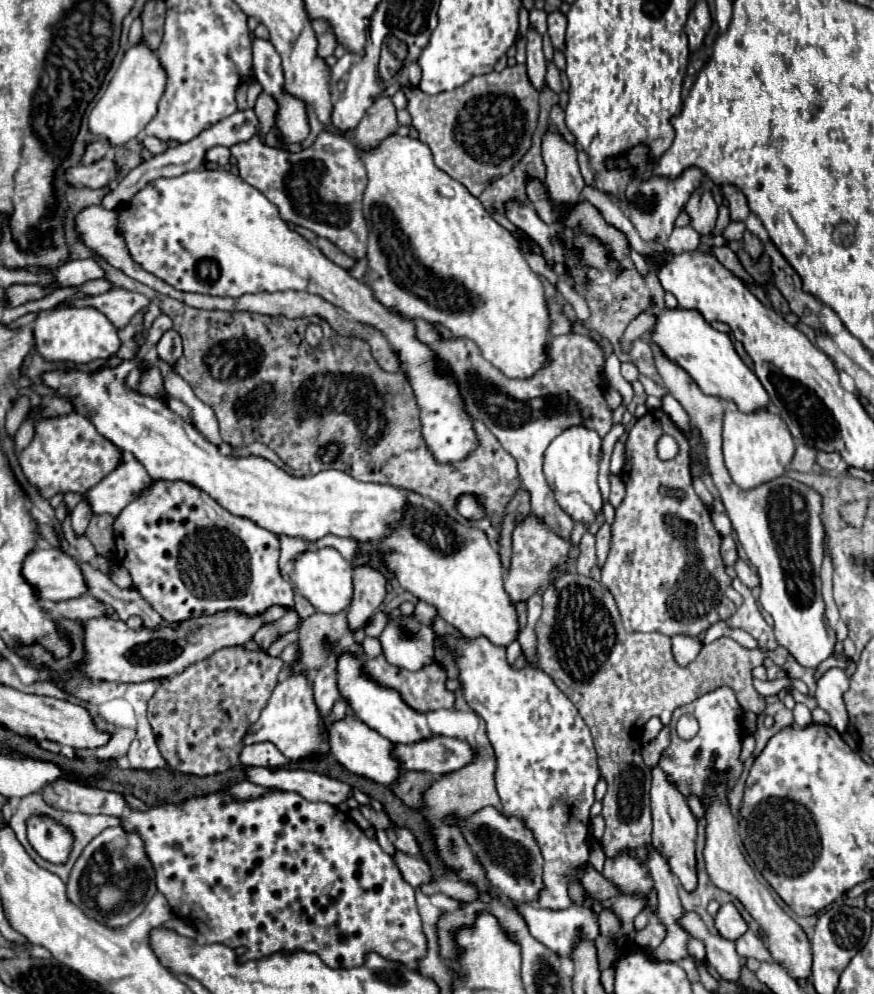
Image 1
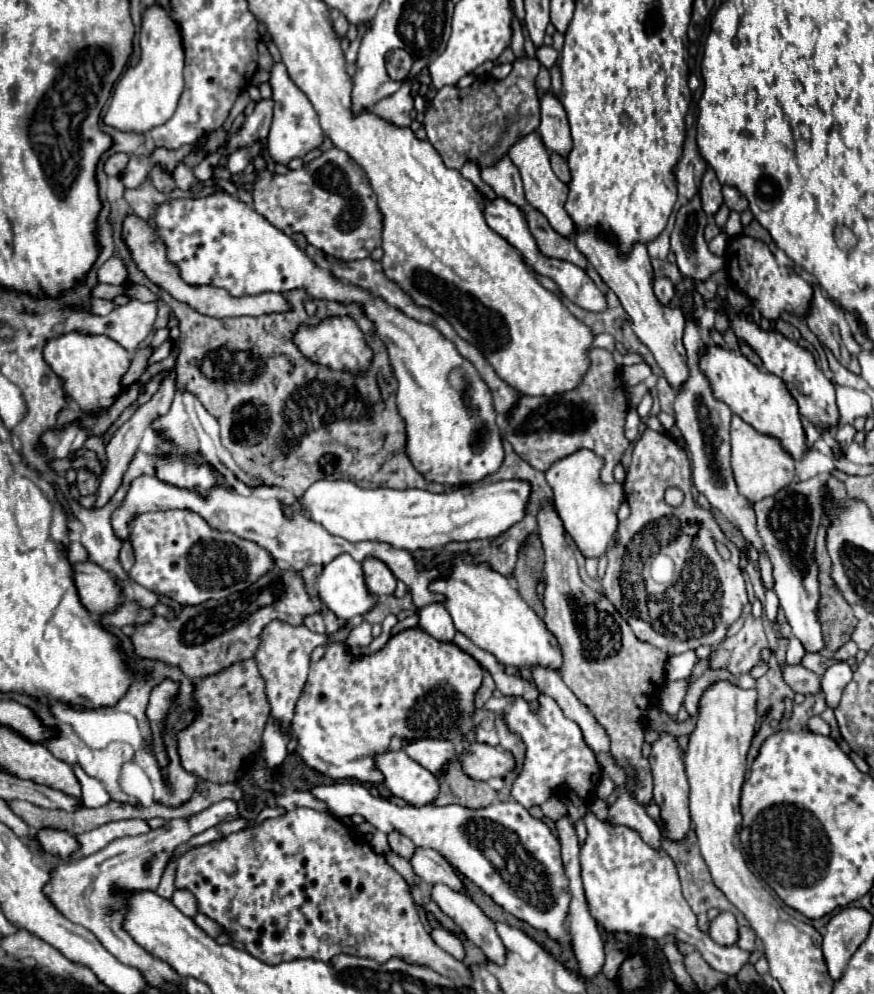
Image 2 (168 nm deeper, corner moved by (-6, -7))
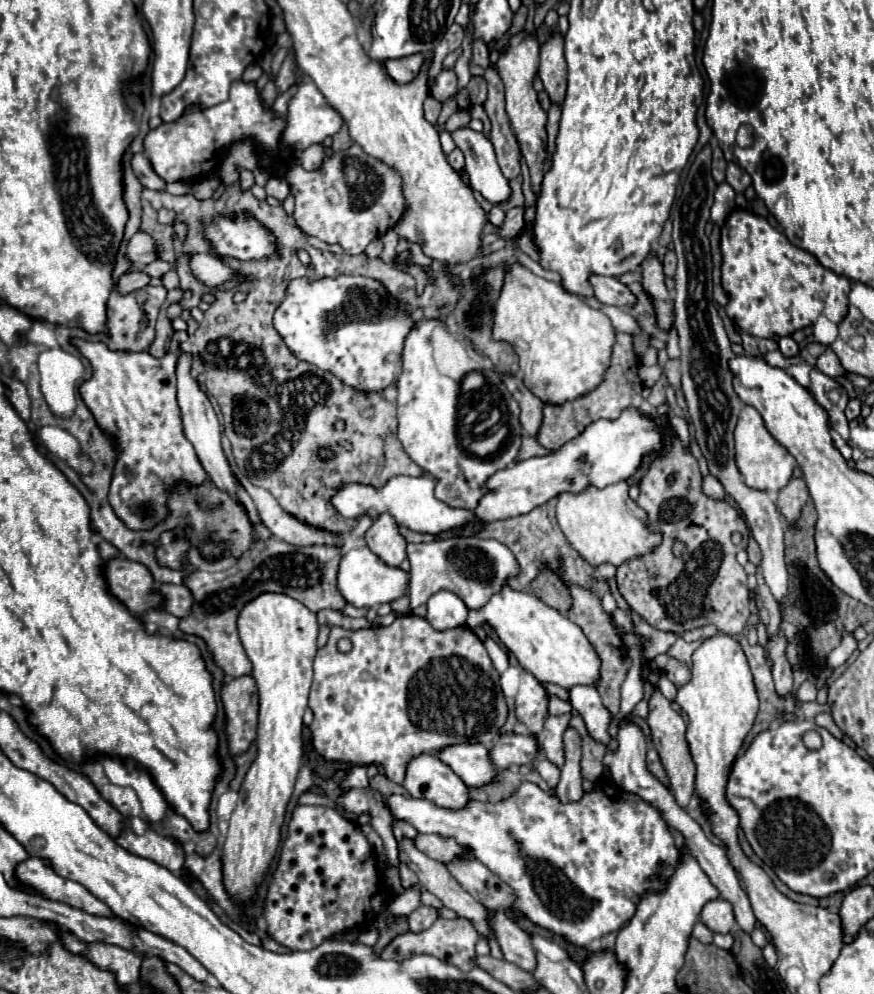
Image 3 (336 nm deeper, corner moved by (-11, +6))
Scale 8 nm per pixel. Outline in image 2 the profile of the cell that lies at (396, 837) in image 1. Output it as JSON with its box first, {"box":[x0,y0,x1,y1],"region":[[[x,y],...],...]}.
{"box":[410,848,466,894],"region":[[[416,848],[414,856],[410,858],[410,864],[414,872],[426,882],[426,884],[446,884],[452,890],[458,890],[460,894],[466,894],[466,886],[454,872],[454,868],[446,862],[444,856],[440,856],[436,850],[428,848]]]}

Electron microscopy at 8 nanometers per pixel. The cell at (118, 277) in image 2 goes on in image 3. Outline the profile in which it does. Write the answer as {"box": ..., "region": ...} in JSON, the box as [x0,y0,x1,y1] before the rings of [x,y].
{"box":[125,233,157,265],"region":[[[135,233],[127,243],[125,257],[127,257],[127,261],[141,263],[141,265],[147,265],[147,263],[155,261],[157,253],[155,253],[153,239],[149,235],[145,235],[145,233]]]}

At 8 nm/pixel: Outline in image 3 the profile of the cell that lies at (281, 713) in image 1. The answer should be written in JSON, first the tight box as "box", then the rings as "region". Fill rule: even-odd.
{"box":[309,615,507,783],"region":[[[407,615],[395,619],[389,627],[369,627],[361,631],[331,627],[329,643],[317,651],[313,669],[309,707],[315,719],[309,729],[315,751],[329,761],[381,765],[385,775],[395,783],[403,781],[405,765],[411,757],[435,753],[443,749],[443,745],[455,743],[491,745],[507,719],[499,673],[493,669],[485,645],[467,625],[435,631],[427,619]],[[343,637],[353,641],[349,653],[337,651],[337,641]]]}

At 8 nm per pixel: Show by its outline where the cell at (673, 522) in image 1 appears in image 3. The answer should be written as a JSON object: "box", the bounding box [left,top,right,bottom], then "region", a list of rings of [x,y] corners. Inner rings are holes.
{"box":[617,435,751,635],"region":[[[677,435],[671,437],[671,449],[653,459],[647,473],[639,481],[639,489],[641,493],[637,497],[637,505],[647,513],[649,531],[661,535],[661,543],[649,553],[645,553],[643,557],[633,557],[617,567],[617,587],[623,599],[627,601],[627,605],[631,607],[631,611],[641,615],[651,627],[659,631],[671,631],[675,635],[683,635],[691,629],[705,627],[705,625],[713,625],[727,635],[739,633],[739,629],[743,629],[743,625],[751,615],[747,573],[735,559],[737,551],[745,549],[749,539],[749,529],[743,517],[729,503],[715,501],[703,495],[697,459],[687,447],[683,447]],[[733,531],[739,531],[743,535],[743,541],[739,545],[731,543]],[[675,541],[685,543],[685,553],[681,557],[673,555]]]}

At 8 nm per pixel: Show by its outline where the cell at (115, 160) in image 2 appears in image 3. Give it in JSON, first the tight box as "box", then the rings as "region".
{"box":[131,153,165,189],"region":[[[135,153],[131,157],[131,169],[133,169],[135,177],[141,181],[143,187],[147,187],[147,189],[165,189],[165,183],[155,175],[155,171],[151,169],[151,163],[147,161],[147,157],[143,153]]]}

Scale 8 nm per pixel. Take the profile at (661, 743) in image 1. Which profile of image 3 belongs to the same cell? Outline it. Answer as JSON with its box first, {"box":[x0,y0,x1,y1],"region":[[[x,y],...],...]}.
{"box":[655,655,691,689],"region":[[[669,655],[655,657],[655,665],[665,671],[669,681],[673,681],[673,685],[677,689],[681,689],[685,683],[691,681],[691,669],[685,663],[681,663],[681,661],[677,661],[677,659],[669,657]]]}

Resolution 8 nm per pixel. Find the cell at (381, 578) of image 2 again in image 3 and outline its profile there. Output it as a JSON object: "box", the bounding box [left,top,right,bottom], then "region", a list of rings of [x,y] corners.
{"box":[365,513,407,567],"region":[[[387,513],[369,527],[369,531],[365,533],[365,541],[367,541],[367,547],[391,567],[399,567],[401,561],[407,557],[405,555],[407,543],[399,535],[395,519],[387,517]]]}

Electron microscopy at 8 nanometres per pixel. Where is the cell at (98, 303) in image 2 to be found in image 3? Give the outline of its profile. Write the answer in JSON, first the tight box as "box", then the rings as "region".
{"box":[117,271,149,295],"region":[[[135,271],[135,273],[123,275],[123,277],[117,281],[117,291],[119,291],[121,295],[133,293],[133,291],[137,291],[137,289],[143,289],[147,283],[149,283],[149,277],[147,277],[145,273]]]}

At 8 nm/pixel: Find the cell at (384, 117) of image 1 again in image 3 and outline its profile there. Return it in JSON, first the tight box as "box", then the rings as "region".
{"box":[385,53,425,85],"region":[[[417,53],[415,57],[405,57],[403,61],[385,61],[385,69],[395,83],[405,85],[405,83],[411,83],[419,75],[423,61],[425,57]]]}

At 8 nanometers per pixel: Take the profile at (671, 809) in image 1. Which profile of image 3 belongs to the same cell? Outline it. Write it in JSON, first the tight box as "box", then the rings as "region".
{"box":[647,691,695,807],"region":[[[659,691],[653,693],[651,701],[649,701],[649,717],[647,717],[647,725],[653,733],[653,745],[661,757],[661,763],[667,771],[669,777],[669,785],[671,785],[671,793],[675,795],[675,801],[681,807],[687,807],[691,797],[693,797],[693,785],[695,785],[695,763],[691,761],[689,749],[687,749],[687,741],[685,741],[685,721],[681,719],[681,715],[673,709],[671,701],[667,701]]]}

